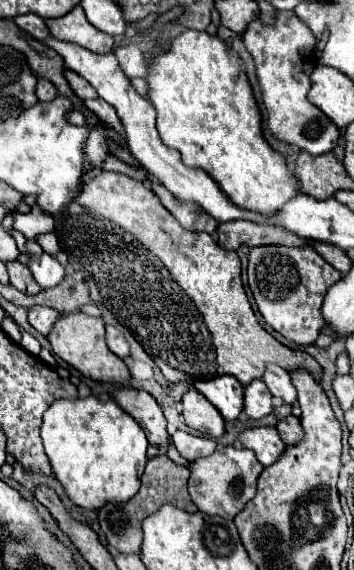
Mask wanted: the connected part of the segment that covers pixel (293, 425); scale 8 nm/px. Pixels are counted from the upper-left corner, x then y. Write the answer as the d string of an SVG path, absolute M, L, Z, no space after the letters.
M287 416L283 420L277 422L277 430L279 430L279 436L285 444L295 444L299 442L299 438L303 436L303 428L301 428L301 422L299 418L295 416Z

